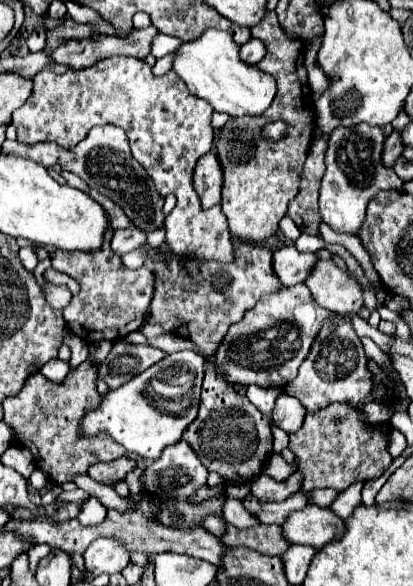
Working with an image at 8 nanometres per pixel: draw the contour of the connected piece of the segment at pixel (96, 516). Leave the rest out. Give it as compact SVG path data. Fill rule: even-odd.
M89 498L81 506L77 520L83 526L97 526L97 524L101 524L105 520L105 516L107 516L107 508L101 504L101 500L99 498Z

